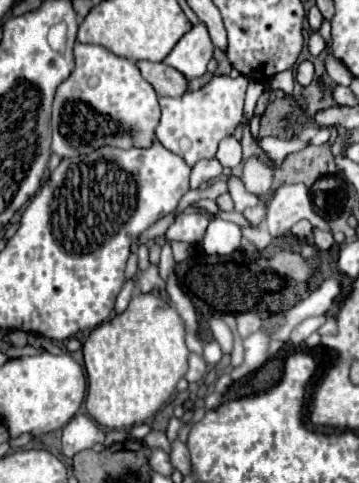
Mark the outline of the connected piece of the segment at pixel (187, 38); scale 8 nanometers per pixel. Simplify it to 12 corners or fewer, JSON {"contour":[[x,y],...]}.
{"contour":[[199,22],[163,62],[193,80],[207,72],[213,42]]}

